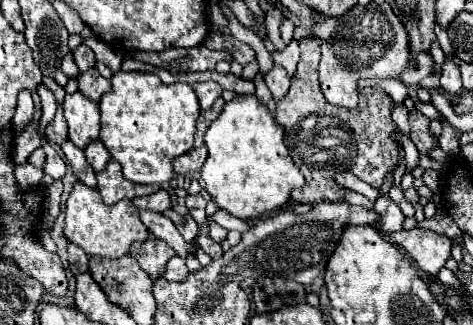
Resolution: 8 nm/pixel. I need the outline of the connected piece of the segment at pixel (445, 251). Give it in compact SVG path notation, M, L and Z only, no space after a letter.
M418 227L410 231L402 229L400 233L392 233L390 241L400 245L418 263L418 267L430 275L438 275L438 271L450 259L452 241L434 231L424 231Z

